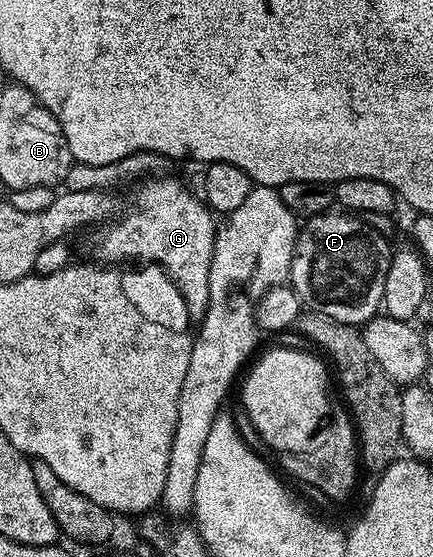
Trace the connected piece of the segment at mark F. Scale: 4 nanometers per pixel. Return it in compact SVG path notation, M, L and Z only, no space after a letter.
M350 212L335 213L317 214L302 223L295 239L289 285L304 307L359 328L380 313L393 246L367 223L370 221Z

